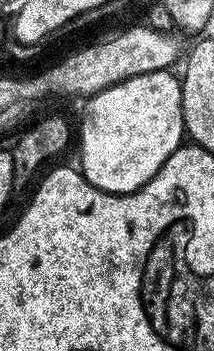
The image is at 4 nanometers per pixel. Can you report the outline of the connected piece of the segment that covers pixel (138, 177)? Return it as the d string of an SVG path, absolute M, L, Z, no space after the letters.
M171 70L142 73L102 89L87 100L80 131L78 127L78 167L90 185L115 195L136 191L185 142L180 81L172 74Z

